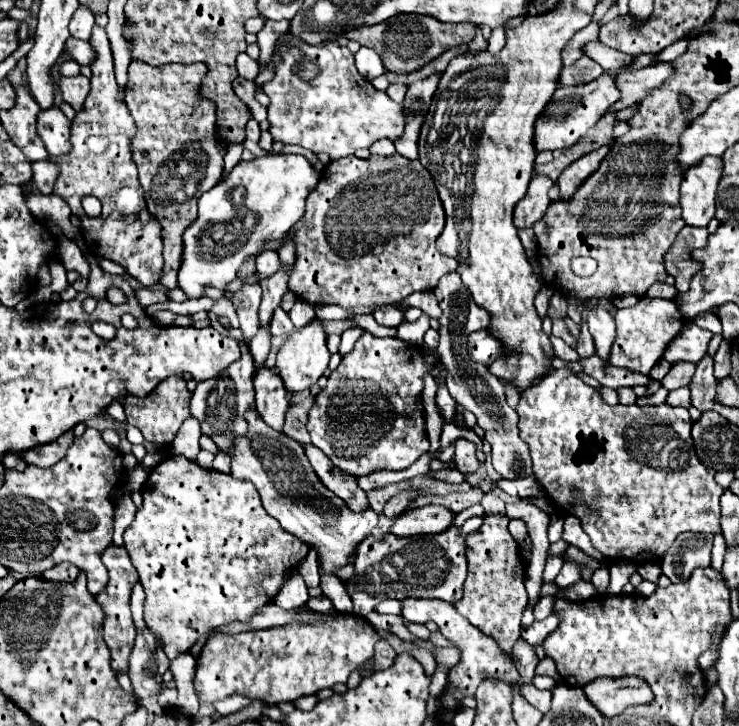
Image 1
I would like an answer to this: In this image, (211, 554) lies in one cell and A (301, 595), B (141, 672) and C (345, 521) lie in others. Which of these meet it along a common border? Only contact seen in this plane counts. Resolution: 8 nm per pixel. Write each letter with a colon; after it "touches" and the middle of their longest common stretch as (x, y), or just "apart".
A: touches (281, 584)
B: touches (159, 640)
C: touches (269, 513)

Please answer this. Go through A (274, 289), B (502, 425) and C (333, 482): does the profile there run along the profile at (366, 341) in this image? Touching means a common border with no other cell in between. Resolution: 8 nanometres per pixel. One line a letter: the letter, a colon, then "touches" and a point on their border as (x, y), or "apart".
A: apart
B: touches (445, 369)
C: touches (320, 450)

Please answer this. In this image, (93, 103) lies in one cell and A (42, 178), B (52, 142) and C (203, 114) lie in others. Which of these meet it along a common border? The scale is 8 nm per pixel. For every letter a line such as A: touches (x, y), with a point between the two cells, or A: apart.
A: touches (58, 172)
B: touches (69, 141)
C: touches (141, 185)

